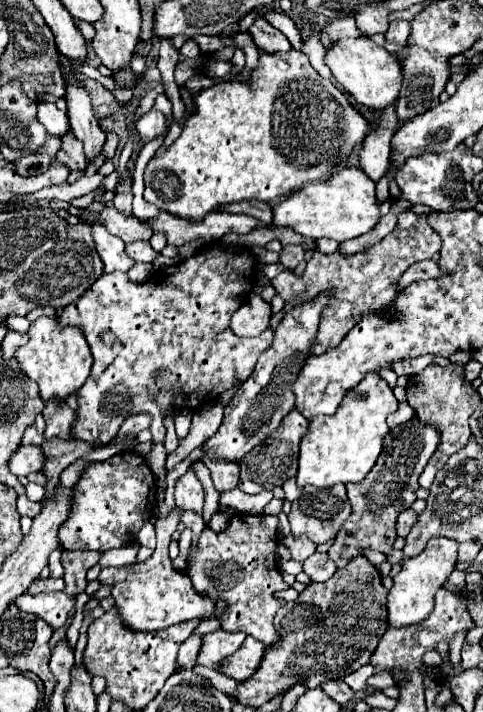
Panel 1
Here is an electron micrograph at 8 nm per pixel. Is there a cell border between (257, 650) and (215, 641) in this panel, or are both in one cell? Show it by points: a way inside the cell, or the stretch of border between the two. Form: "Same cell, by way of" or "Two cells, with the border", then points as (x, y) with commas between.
Two cells, with the border (218, 669), (219, 663), (225, 657), (231, 656), (236, 652), (247, 635)

